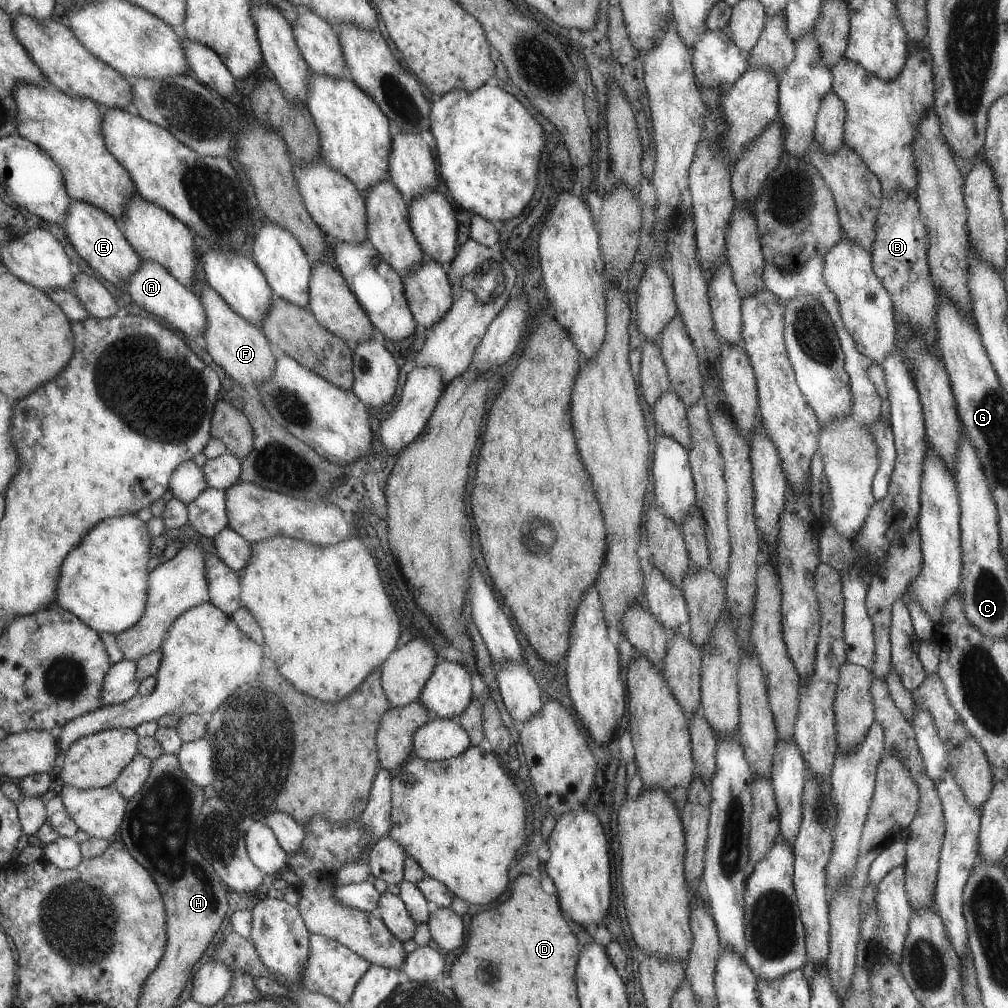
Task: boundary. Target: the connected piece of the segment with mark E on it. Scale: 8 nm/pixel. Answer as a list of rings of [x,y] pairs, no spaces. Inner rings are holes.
[[[73,201],[64,225],[66,236],[72,246],[91,268],[114,286],[125,290],[125,284],[132,274],[140,269],[142,262],[128,239],[125,238],[125,233],[121,230],[118,220],[95,205]]]

